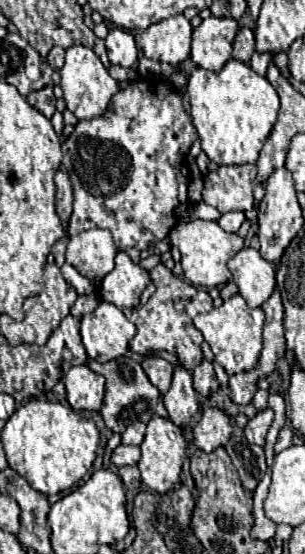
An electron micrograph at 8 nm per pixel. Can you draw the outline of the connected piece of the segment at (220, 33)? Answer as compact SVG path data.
M208 17L192 31L190 59L208 71L218 73L232 55L232 41L236 37L238 23L234 19Z

